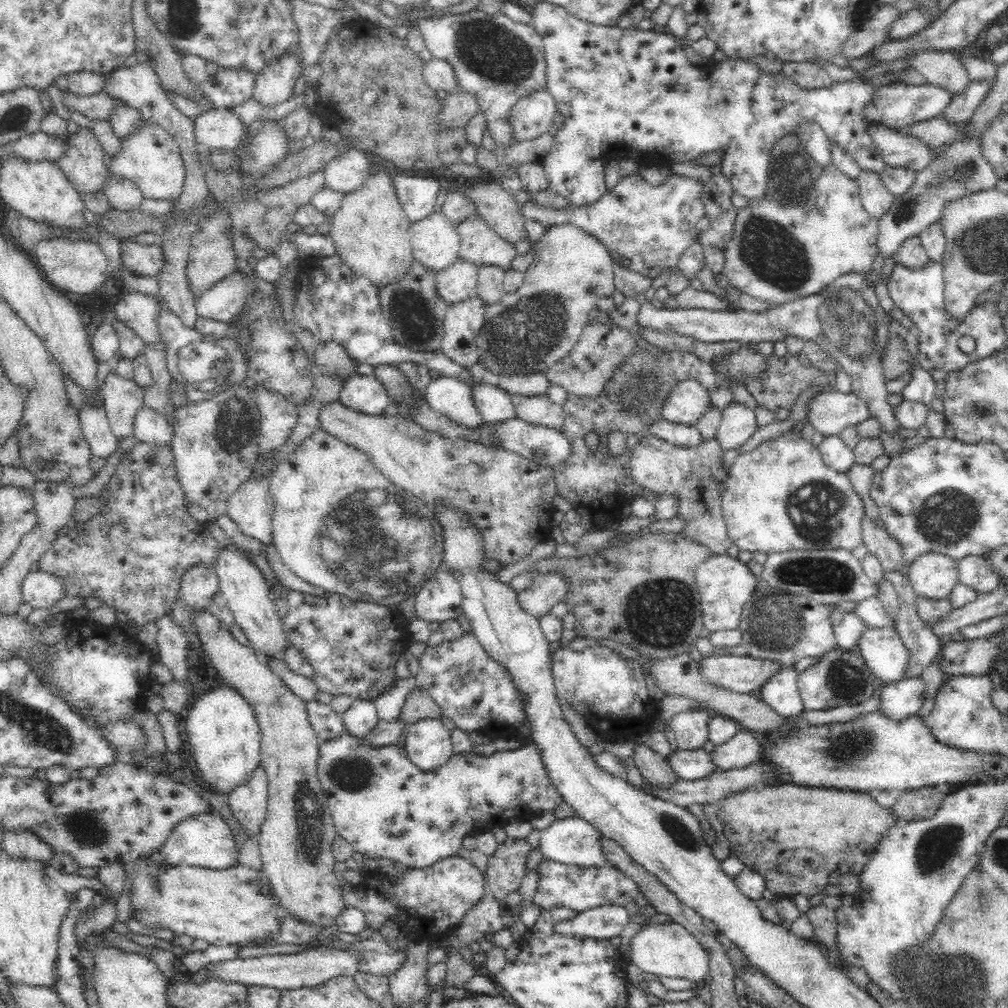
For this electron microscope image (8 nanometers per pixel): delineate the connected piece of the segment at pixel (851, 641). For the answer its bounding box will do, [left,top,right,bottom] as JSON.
[830,606,866,650]

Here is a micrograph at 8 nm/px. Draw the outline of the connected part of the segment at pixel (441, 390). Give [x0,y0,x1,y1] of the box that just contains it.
[423,375,484,428]

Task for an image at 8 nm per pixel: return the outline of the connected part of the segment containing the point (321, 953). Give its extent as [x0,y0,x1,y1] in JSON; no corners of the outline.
[205,947,358,990]

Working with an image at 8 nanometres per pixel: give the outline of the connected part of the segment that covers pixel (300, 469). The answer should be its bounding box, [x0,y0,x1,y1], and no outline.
[270,428,444,606]

